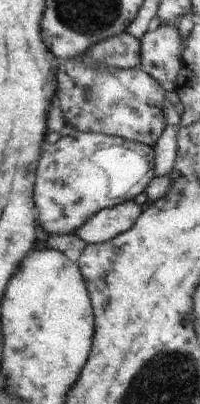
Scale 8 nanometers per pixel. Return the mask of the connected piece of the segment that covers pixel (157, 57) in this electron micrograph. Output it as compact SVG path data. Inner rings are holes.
M156 22L140 39L139 70L156 79L166 92L176 87L178 73L182 68L182 37L175 24Z

